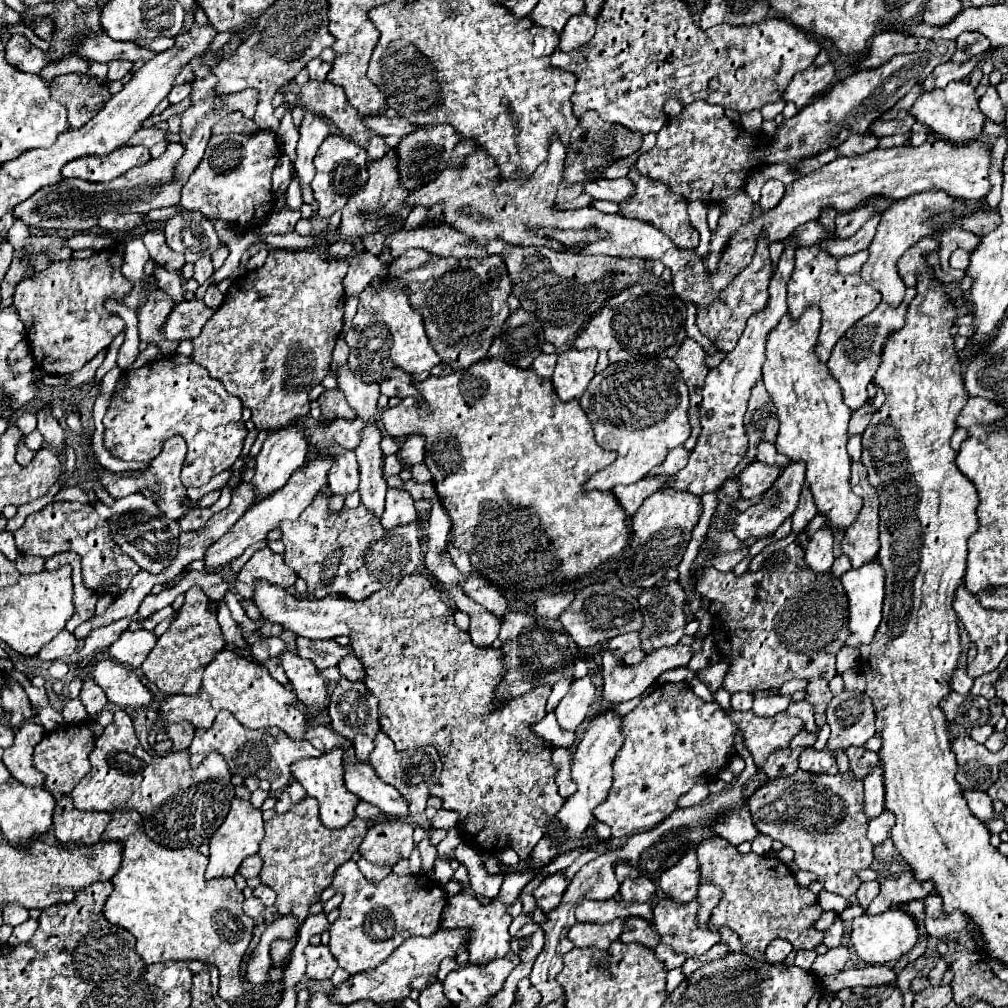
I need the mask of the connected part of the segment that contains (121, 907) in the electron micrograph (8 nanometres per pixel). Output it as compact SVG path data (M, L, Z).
M112 811L112 821L102 841L118 839L122 839L122 863L112 879L114 891L102 907L102 915L136 937L136 953L146 963L198 959L216 965L220 973L218 995L224 1001L234 1001L244 989L240 965L254 927L254 919L246 917L242 911L244 895L234 879L204 881L208 857L198 849L166 849L156 845L144 833L138 811Z

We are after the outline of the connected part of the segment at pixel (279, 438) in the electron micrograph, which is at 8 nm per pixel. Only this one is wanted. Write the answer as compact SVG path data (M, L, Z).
M292 425L272 431L256 457L256 475L252 479L258 499L282 489L290 475L304 465L308 453L308 439L304 427Z

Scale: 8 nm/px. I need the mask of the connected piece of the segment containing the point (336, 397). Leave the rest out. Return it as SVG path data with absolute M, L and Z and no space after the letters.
M326 389L318 397L318 403L320 403L322 413L334 411L342 419L356 419L356 411L346 403L346 399L344 399L344 395L342 395L340 389Z

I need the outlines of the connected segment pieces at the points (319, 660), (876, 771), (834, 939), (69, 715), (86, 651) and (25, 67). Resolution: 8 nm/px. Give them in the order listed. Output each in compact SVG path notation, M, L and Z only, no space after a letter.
M298 637L298 655L310 659L318 669L336 665L350 651L352 651L350 647L342 647L334 639L332 641L310 641L304 637Z
M874 767L872 773L864 779L864 789L866 789L866 805L864 811L872 819L884 809L884 777L882 777L882 767Z
M836 915L836 919L834 919L834 923L832 923L832 927L826 931L826 935L824 935L824 939L822 939L822 943L828 947L828 949L832 949L832 947L838 947L840 945L840 939L842 939L842 919L840 919L840 915Z
M80 699L68 701L64 705L64 709L62 709L62 715L64 715L66 723L70 723L70 725L78 725L78 723L88 721L88 713L86 713L86 709L84 709L84 705L82 705Z
M120 619L120 621L112 623L110 627L100 627L100 629L92 631L92 635L84 641L84 647L80 651L80 661L84 657L88 657L92 651L102 653L106 647L110 647L118 639L118 635L122 635L128 629L130 623L132 623L132 619Z
M12 35L6 43L6 59L20 71L40 75L40 71L50 63L46 53L36 49L24 35Z

